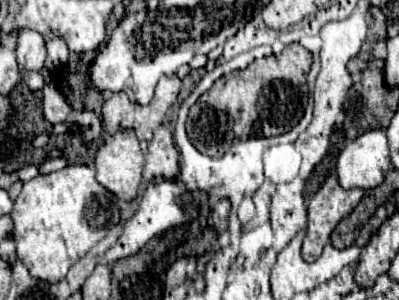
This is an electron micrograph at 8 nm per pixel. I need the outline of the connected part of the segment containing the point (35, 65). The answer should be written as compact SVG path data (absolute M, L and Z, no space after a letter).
M22 29L20 37L18 37L18 63L20 63L20 71L26 69L42 69L44 61L46 61L46 45L44 45L44 37L34 31L34 29Z

